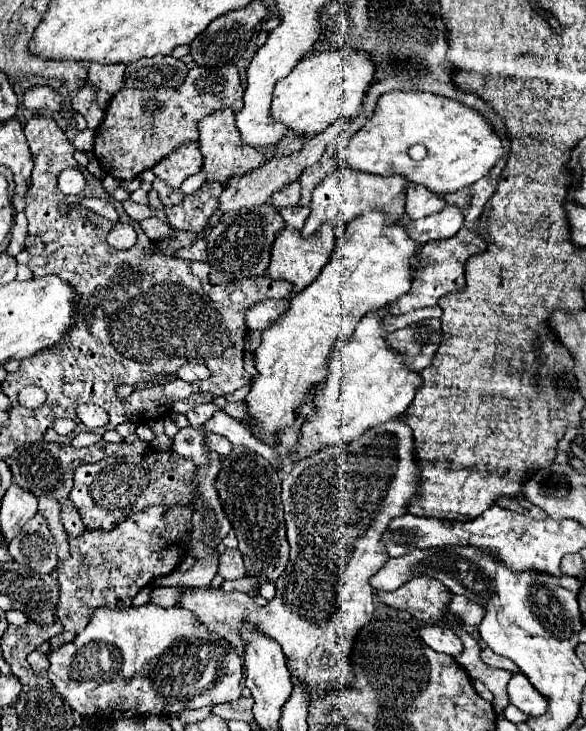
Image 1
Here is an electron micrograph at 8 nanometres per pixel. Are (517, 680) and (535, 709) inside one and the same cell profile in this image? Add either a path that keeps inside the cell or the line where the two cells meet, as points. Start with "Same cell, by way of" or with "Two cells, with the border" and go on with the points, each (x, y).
Same cell, by way of (536, 703)

